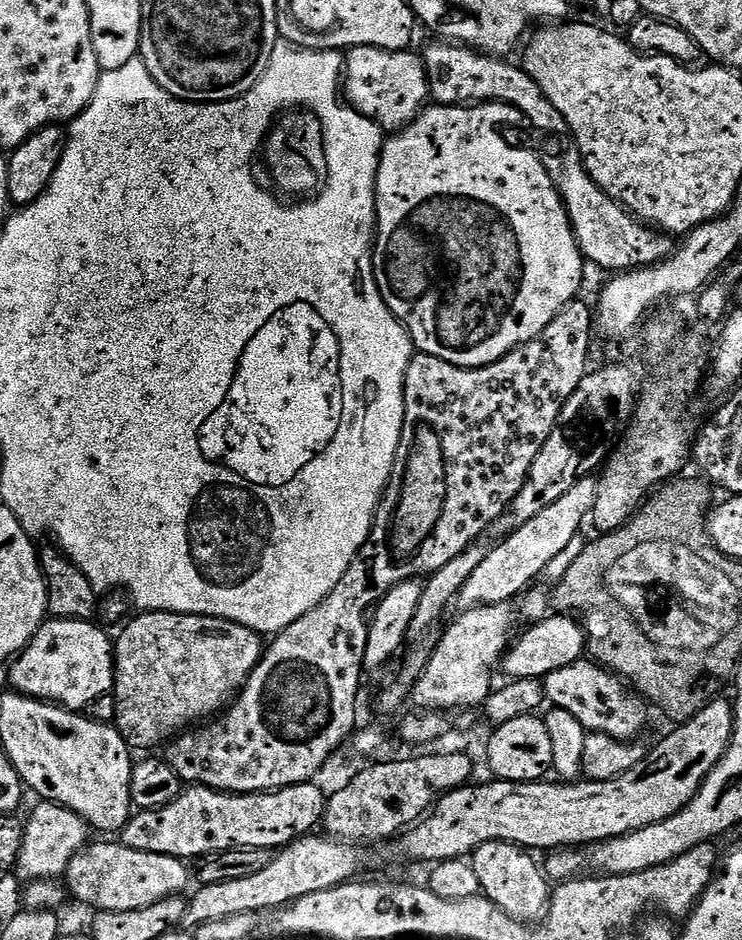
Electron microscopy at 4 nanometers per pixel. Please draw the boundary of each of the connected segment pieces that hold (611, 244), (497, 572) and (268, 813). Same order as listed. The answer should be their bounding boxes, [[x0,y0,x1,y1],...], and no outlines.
[[542,139,674,274],[458,476,596,610],[122,782,326,858]]

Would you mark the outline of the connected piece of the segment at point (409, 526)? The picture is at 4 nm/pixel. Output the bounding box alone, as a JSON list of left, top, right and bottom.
[393,431,446,556]

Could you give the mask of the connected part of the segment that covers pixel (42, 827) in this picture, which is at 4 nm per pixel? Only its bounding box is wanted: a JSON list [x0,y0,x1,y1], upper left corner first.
[15,802,90,881]

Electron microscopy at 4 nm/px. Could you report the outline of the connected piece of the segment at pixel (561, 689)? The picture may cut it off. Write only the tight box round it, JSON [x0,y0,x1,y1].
[542,658,645,742]

